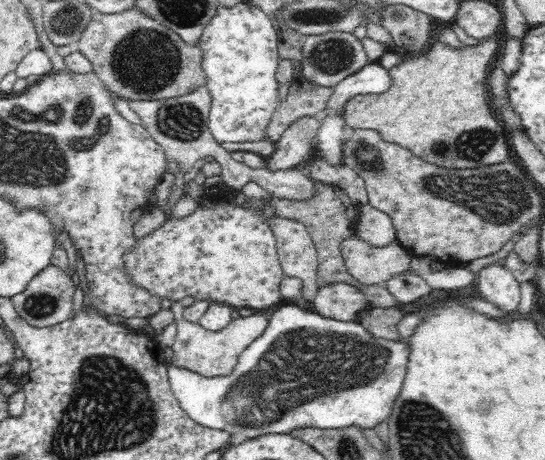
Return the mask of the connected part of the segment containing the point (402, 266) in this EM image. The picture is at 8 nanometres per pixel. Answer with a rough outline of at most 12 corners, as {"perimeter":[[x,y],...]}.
{"perimeter":[[355,232],[340,241],[348,272],[362,285],[407,271],[398,240],[374,246]]}

